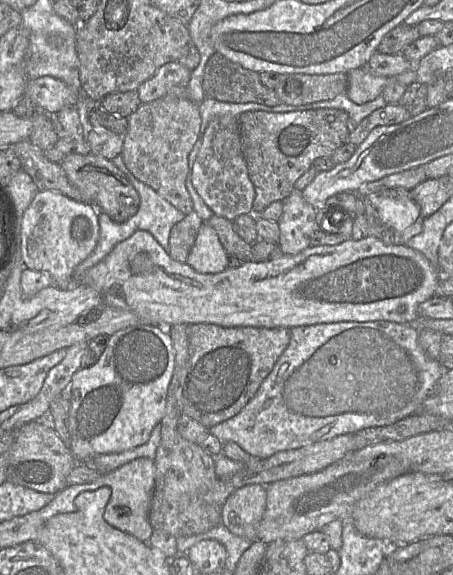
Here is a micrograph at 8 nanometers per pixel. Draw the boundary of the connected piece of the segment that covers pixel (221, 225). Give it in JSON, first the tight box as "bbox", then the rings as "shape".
{"bbox":[207,215,252,262],"shape":[[[213,215],[207,223],[215,229],[219,240],[229,256],[235,256],[243,262],[252,260],[252,245],[244,241],[235,231],[232,221]]]}

